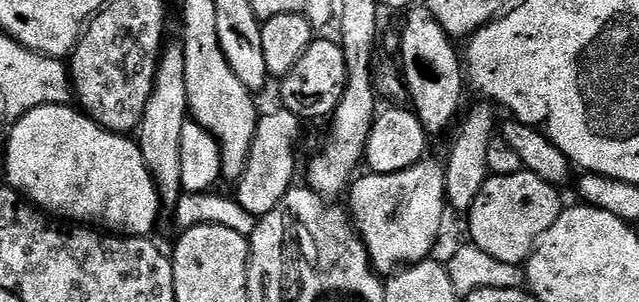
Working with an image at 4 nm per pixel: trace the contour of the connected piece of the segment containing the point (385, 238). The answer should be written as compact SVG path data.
M424 156L417 164L392 174L364 173L350 187L349 214L363 239L363 247L372 267L380 275L390 276L416 262L432 257L431 249L443 230L445 203L439 198L439 182L445 177L445 166L432 156Z

